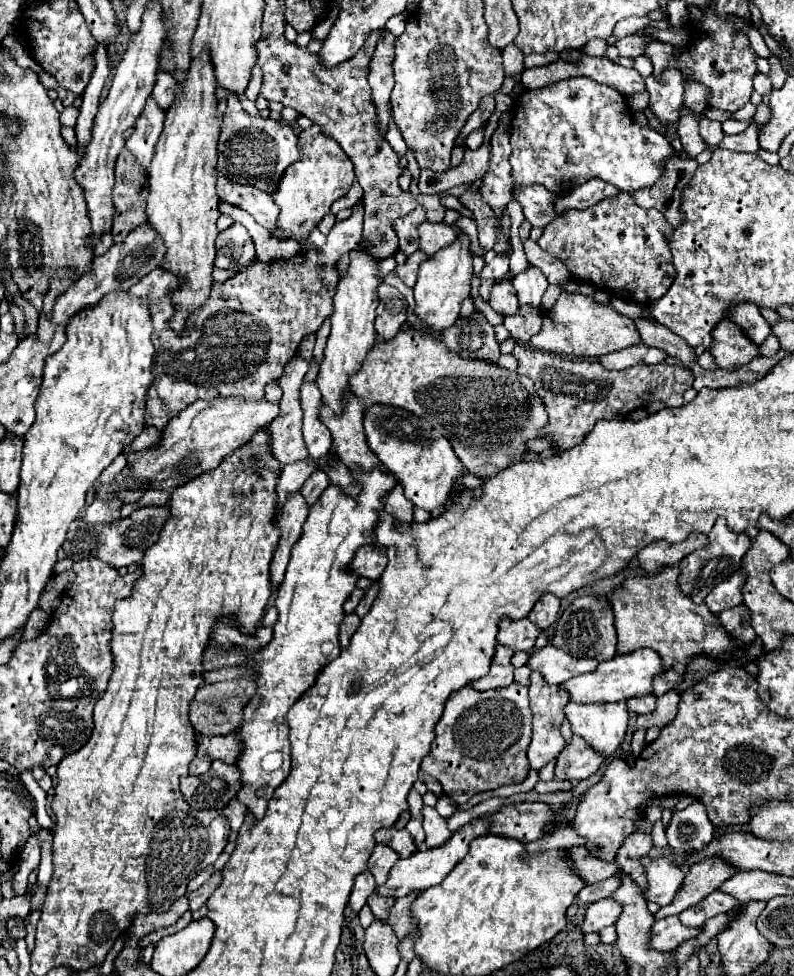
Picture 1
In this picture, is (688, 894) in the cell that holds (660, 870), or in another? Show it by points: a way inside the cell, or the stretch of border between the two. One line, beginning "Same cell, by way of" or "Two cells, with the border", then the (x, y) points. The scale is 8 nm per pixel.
Two cells, with the border (660, 908), (670, 905), (675, 900), (675, 897), (677, 896), (679, 889), (683, 886), (683, 881), (687, 876), (687, 867)

